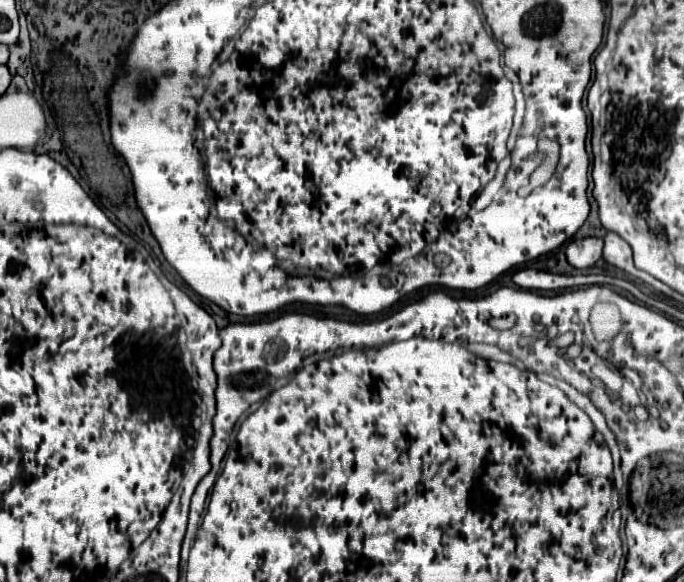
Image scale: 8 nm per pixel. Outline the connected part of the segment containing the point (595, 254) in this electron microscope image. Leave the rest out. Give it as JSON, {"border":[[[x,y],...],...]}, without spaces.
{"border":[[[602,238],[572,240],[566,248],[566,256],[574,268],[590,268],[602,258]]]}

